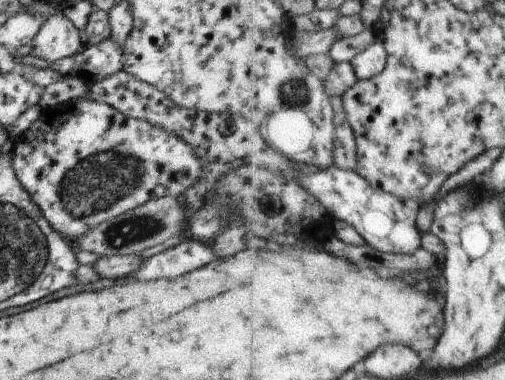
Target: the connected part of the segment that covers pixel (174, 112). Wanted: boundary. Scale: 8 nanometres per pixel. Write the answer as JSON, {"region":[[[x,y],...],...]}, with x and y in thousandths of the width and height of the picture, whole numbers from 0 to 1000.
{"region":[[[242,184],[174,226],[170,261],[210,274],[242,303],[293,321],[350,363],[360,363],[384,395],[384,405],[396,416],[400,432],[400,474],[392,495],[412,489],[412,474],[428,484],[432,468],[444,463],[451,447],[475,437],[515,437],[519,426],[539,450],[556,450],[582,468],[588,463],[580,453],[578,421],[527,379],[511,326],[495,332],[483,311],[467,311],[463,300],[408,300],[402,292],[352,282],[307,229],[271,211]]]}

